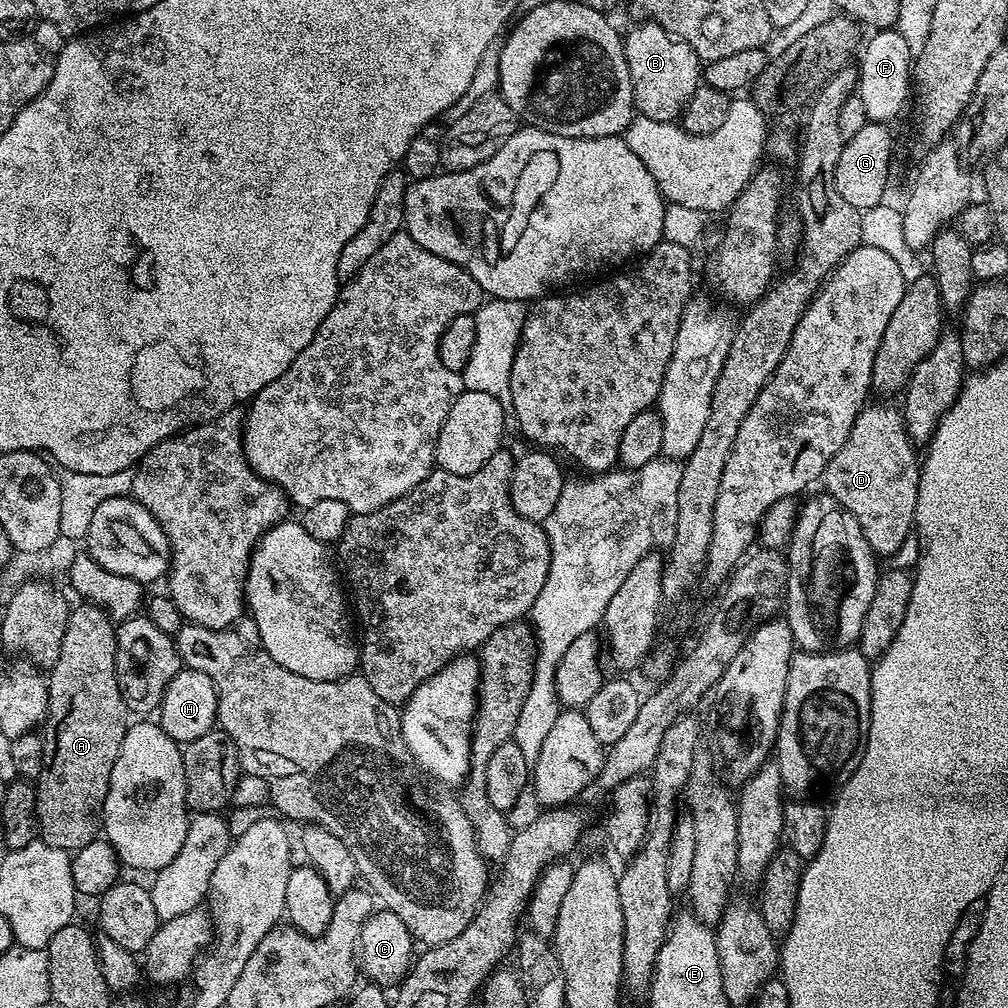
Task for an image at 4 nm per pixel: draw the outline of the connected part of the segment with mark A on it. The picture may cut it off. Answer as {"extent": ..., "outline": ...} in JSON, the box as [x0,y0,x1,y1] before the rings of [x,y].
{"extent":[35,602,130,850],"outline":[[[80,602],[68,614],[66,634],[62,634],[62,650],[58,662],[47,673],[48,702],[42,721],[44,753],[40,775],[35,777],[36,823],[39,839],[45,844],[65,850],[75,850],[97,839],[102,832],[104,799],[122,738],[130,723],[130,713],[122,698],[116,673],[117,625],[99,604]]]}

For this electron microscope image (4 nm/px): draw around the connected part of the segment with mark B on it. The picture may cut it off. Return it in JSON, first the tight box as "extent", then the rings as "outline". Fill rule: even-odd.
{"extent":[623,22,702,122],"outline":[[[640,22],[623,33],[624,53],[630,70],[635,111],[657,122],[679,121],[690,94],[702,83],[700,55],[685,40],[672,36],[660,24]]]}

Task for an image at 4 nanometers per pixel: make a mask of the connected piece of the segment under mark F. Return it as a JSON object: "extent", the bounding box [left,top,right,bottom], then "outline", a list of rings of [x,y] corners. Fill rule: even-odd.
{"extent":[856,28,914,122],"outline":[[[895,28],[875,31],[871,36],[859,51],[856,62],[858,97],[869,121],[891,122],[903,110],[908,92],[910,96],[914,57],[904,37]]]}

